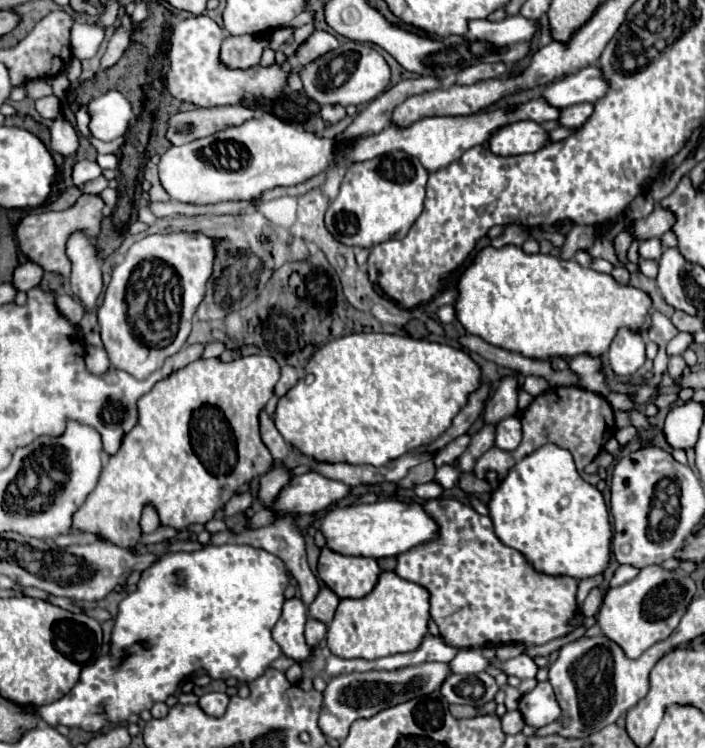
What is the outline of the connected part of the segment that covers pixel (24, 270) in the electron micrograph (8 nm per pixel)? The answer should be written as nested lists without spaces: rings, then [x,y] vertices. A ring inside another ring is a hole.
[[[32,261],[16,267],[14,271],[14,285],[18,287],[18,291],[30,291],[34,287],[38,287],[38,283],[42,281],[44,277],[44,269]]]

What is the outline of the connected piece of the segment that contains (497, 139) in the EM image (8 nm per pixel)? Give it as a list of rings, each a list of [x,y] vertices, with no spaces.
[[[522,121],[522,123],[500,127],[490,137],[490,151],[494,155],[510,157],[510,155],[536,153],[548,143],[550,143],[550,135],[542,125],[534,121]]]

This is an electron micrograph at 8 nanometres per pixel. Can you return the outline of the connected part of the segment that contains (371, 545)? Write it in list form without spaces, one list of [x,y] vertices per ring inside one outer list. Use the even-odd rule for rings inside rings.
[[[378,501],[378,503],[360,503],[348,507],[330,509],[320,521],[320,531],[326,539],[330,551],[342,555],[362,555],[362,557],[396,557],[436,535],[436,523],[422,511],[418,503],[400,503],[400,501]]]

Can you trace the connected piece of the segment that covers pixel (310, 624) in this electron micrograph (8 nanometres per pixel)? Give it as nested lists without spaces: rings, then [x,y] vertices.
[[[310,617],[306,621],[306,633],[304,635],[306,635],[306,641],[314,647],[314,645],[318,645],[326,637],[326,625],[322,621]]]

